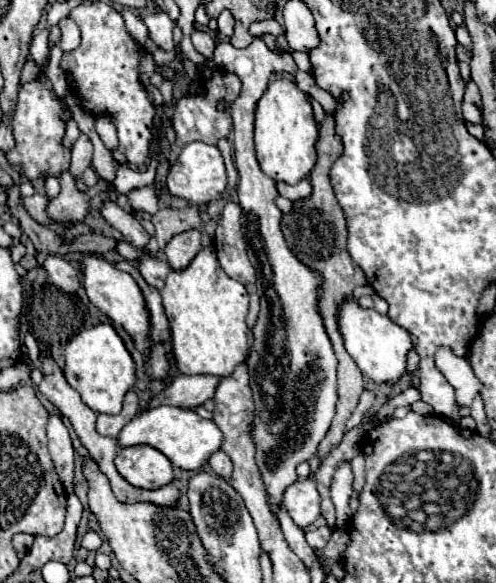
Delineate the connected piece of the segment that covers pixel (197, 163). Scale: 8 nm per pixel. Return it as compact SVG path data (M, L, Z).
M193 141L183 147L181 155L177 157L177 163L169 167L167 175L167 189L173 197L185 199L193 207L209 205L211 201L219 199L219 195L227 187L227 173L223 165L223 157L215 145L207 145L203 141Z

